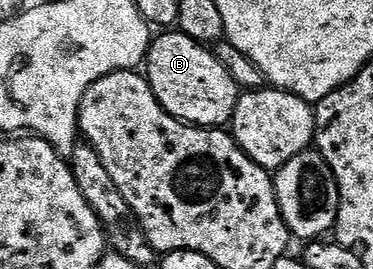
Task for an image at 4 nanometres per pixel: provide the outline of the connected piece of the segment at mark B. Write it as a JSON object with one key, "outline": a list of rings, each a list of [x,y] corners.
{"outline":[[[160,33],[152,43],[152,48],[146,51],[146,78],[152,86],[152,92],[157,101],[175,119],[181,119],[183,123],[191,123],[194,127],[207,127],[220,129],[231,124],[232,114],[236,108],[236,100],[240,98],[241,88],[230,77],[230,73],[217,61],[215,54],[205,44],[195,43],[190,37],[179,33]]]}

